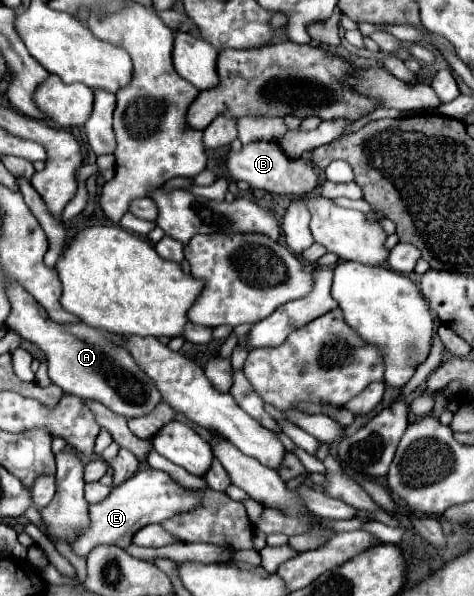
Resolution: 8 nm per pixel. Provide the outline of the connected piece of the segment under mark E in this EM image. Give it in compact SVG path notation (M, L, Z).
M143 466L131 480L127 480L123 486L117 486L111 490L111 494L99 502L89 506L89 528L73 542L73 552L79 556L87 556L95 546L99 544L113 544L119 548L125 548L131 544L131 538L137 530L149 524L161 524L167 518L173 518L181 512L191 512L197 506L201 506L203 490L189 490L175 482L167 472L153 470L149 466Z

